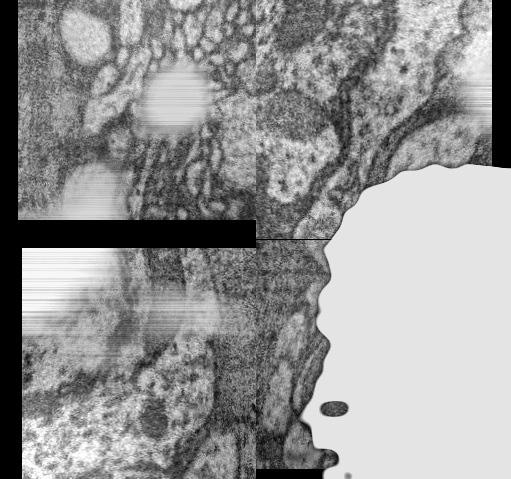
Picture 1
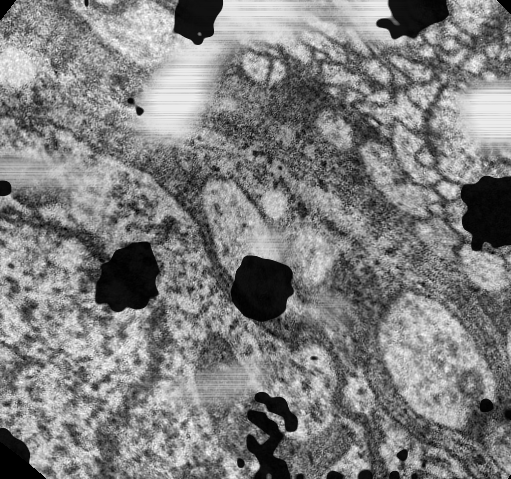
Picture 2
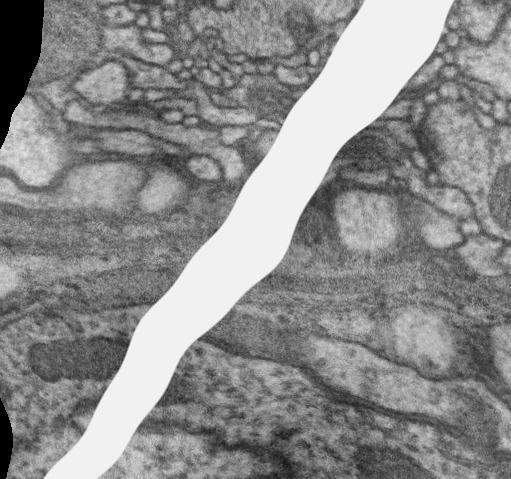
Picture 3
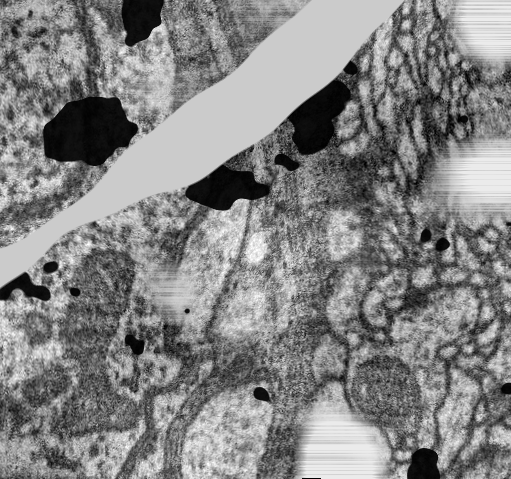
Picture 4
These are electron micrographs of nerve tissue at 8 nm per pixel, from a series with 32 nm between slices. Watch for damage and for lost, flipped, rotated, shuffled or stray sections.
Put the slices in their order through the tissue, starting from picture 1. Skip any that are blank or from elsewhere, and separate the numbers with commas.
1, 3, 4, 2

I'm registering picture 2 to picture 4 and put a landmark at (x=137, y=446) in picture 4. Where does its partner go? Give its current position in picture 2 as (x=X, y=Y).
(x=370, y=446)

